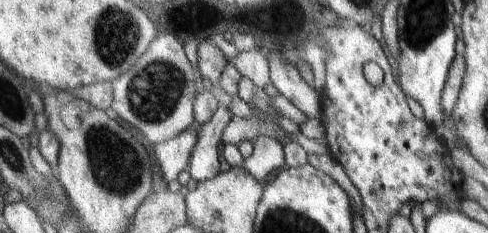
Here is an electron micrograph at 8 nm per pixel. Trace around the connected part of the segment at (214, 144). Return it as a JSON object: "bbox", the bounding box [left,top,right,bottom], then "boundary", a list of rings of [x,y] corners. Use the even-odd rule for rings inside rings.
{"bbox":[188,104,233,182],"boundary":[[[220,104],[211,121],[198,127],[198,138],[189,158],[188,169],[190,177],[195,181],[204,182],[220,174],[219,141],[231,119],[233,115],[230,109]]]}

